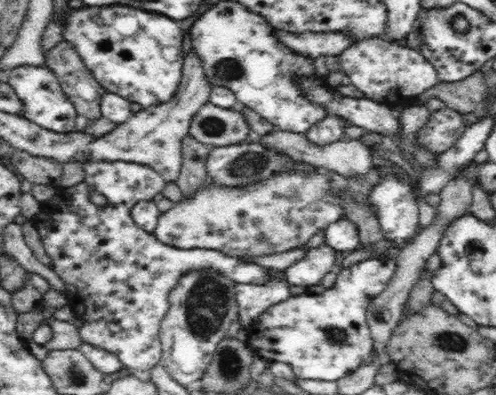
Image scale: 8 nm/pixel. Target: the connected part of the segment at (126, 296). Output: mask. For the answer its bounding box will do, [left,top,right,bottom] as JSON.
[33,161,271,371]

